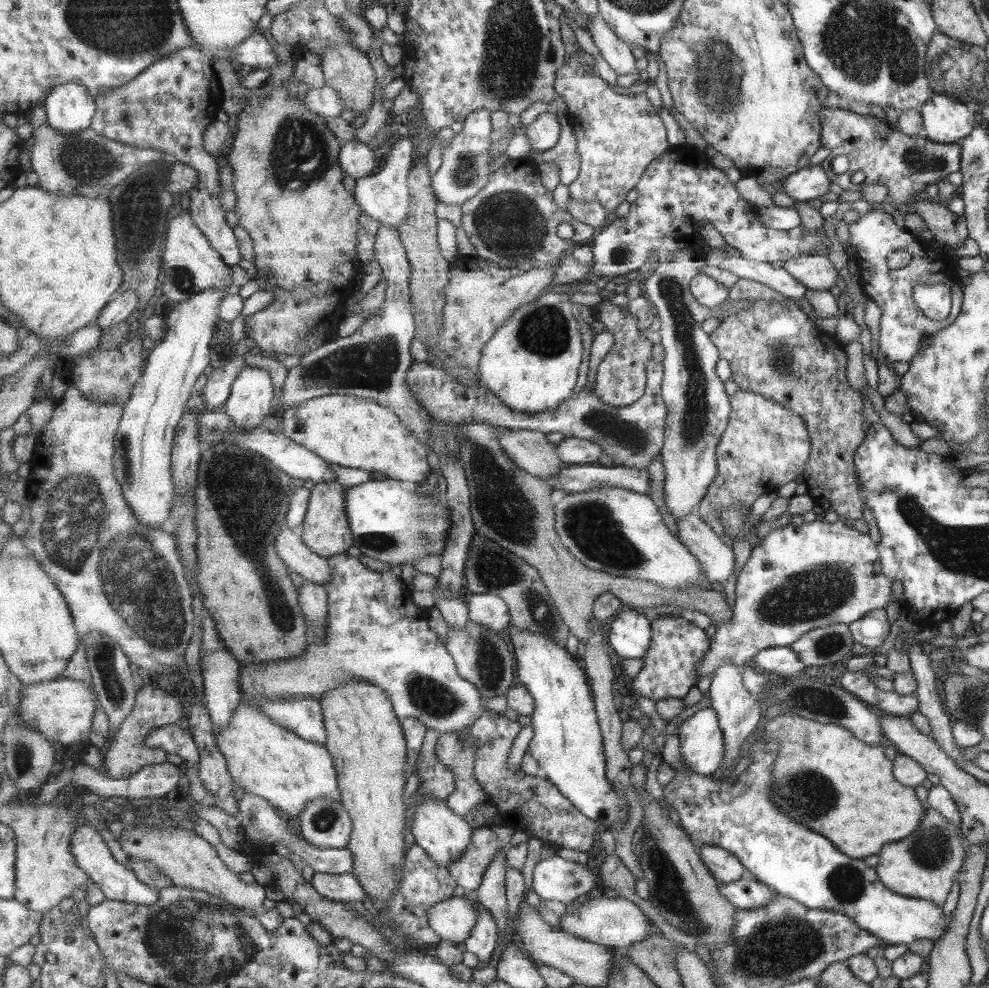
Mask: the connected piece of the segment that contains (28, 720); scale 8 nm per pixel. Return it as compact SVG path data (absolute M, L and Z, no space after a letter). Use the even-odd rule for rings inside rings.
M60 677L54 681L22 687L21 721L31 729L42 732L49 740L60 742L63 746L73 743L91 744L89 734L91 729L94 729L96 704L97 695L93 691L93 686L80 680Z

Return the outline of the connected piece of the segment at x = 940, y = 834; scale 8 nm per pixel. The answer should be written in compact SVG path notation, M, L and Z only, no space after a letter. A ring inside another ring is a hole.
M927 807L920 823L907 838L881 847L876 866L877 876L880 876L881 882L894 893L930 900L937 908L942 909L954 879L963 867L963 848L957 835L956 826L937 810Z

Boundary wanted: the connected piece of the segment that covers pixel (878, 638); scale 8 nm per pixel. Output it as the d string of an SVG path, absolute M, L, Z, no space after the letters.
M883 609L870 611L864 619L855 620L847 625L853 643L867 648L877 648L889 634L890 625Z

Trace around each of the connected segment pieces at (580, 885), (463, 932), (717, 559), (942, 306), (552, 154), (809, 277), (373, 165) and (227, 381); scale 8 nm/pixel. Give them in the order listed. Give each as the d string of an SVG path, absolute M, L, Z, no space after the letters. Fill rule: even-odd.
M553 856L540 860L533 872L532 888L541 900L556 900L567 904L594 892L600 887L600 873L594 862L576 864Z
M466 895L451 897L431 908L430 927L441 937L441 941L463 944L472 934L478 919L475 901Z
M695 512L676 520L680 539L696 557L707 581L723 585L735 568L731 546L722 541Z
M943 283L914 284L914 299L925 316L934 321L945 319L951 306L951 289Z
M567 114L557 115L557 120L561 121L562 131L559 144L552 150L541 152L535 160L538 164L557 163L561 185L570 187L581 174L582 155L578 151L578 136L574 132L572 120Z
M825 255L797 256L782 267L806 289L827 291L835 285L837 271Z
M356 140L347 142L340 153L340 164L344 174L349 174L357 180L374 175L373 170L378 168L375 152L367 143Z
M238 351L231 361L226 362L223 370L208 373L208 383L201 393L208 411L219 411L219 408L229 400L235 380L239 378L243 365L247 365L242 357L243 354Z

